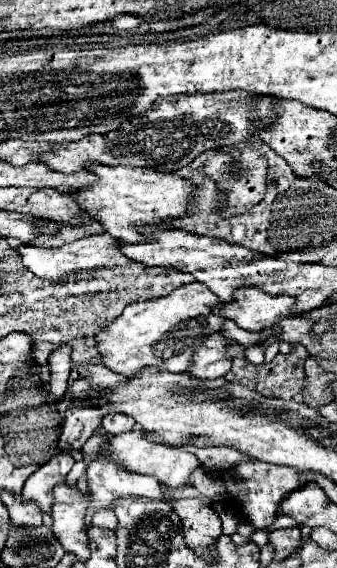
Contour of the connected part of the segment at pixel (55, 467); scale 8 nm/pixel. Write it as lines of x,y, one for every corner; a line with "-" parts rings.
67,452
55,454
47,464
43,464
43,468
39,468
39,472
33,472
27,478
21,496
25,500
35,500
41,512
49,512
53,504
53,488
65,480
73,462
75,460

